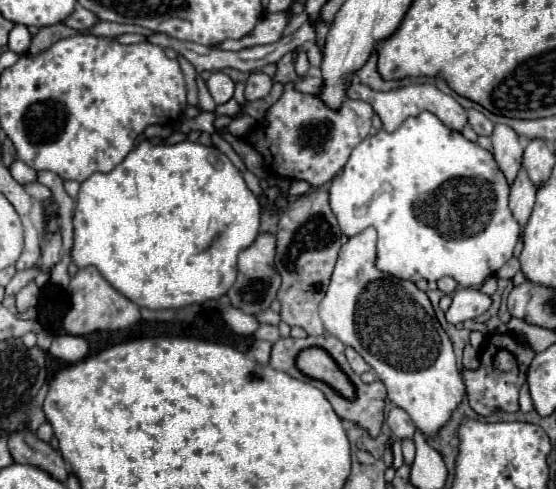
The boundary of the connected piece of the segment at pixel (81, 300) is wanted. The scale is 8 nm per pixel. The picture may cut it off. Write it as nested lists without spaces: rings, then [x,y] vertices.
[[[94,267],[80,269],[72,277],[68,291],[72,297],[72,309],[64,317],[64,329],[72,335],[88,335],[98,329],[126,329],[140,321],[140,307],[118,293]]]

